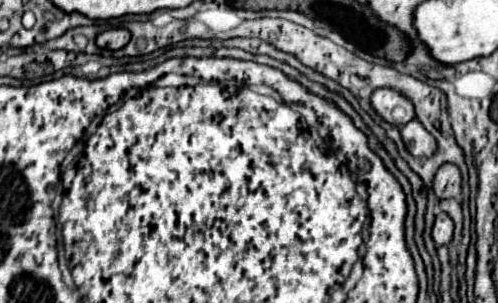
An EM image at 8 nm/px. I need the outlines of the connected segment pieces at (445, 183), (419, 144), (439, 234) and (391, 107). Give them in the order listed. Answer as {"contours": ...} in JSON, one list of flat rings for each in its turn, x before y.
{"contours":[[[446,163,434,175,432,189,434,189,434,195,438,199,450,199,450,197,458,199,460,197,460,183,462,183,460,169,452,163]],[[412,119,410,123,406,123,402,127,402,141,406,145,406,149,414,155,414,157,430,157,436,149,436,141,434,137,424,129,424,125,418,119]],[[438,213,436,221,434,221,434,227,432,227,434,243,436,245,448,245,452,241,452,229,454,229,454,223,452,223,450,215]],[[376,89,370,95,370,105,374,107,374,111,388,121,390,125,400,125,400,93,394,89]]]}

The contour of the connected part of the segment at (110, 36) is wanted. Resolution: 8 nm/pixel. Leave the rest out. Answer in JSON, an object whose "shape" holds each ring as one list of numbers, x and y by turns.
{"shape":[[108,29,96,37,96,45,100,49,110,49,110,51,122,49,128,41,130,41,130,33,126,29]]}

